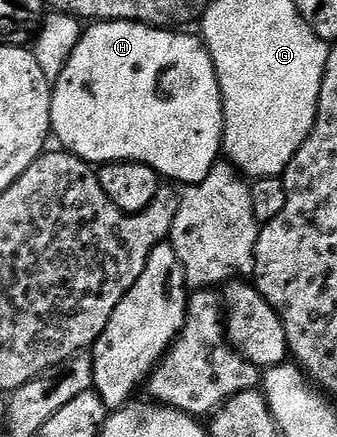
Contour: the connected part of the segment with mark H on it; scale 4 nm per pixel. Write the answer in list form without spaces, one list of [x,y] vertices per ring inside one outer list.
[[[100,20],[91,23],[83,31],[76,50],[72,50],[72,58],[64,66],[60,78],[53,81],[52,110],[50,111],[50,130],[53,139],[58,139],[63,149],[78,156],[91,166],[103,164],[147,164],[159,177],[168,179],[178,186],[189,186],[204,182],[214,165],[219,163],[223,155],[222,135],[224,134],[224,110],[222,109],[222,95],[220,94],[220,82],[216,78],[214,63],[210,57],[210,51],[206,48],[206,42],[201,35],[190,33],[190,30],[171,30],[169,28],[153,28],[150,24],[141,24],[131,20]]]

